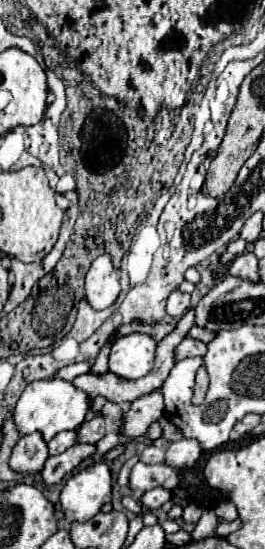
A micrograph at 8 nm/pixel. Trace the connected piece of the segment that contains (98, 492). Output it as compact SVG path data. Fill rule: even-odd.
M105 462L91 464L73 474L61 492L61 506L69 522L87 522L105 502L111 502L111 472Z

